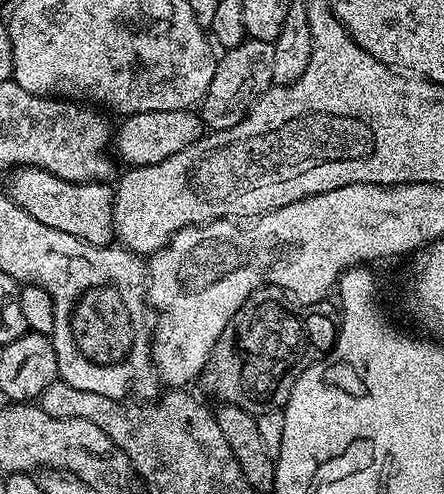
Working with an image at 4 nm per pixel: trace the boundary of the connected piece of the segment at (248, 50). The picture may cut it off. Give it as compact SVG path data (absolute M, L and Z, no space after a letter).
M245 38L236 47L229 47L216 60L214 81L198 104L198 114L205 128L225 131L242 121L248 108L273 86L274 49L272 44L257 39Z

